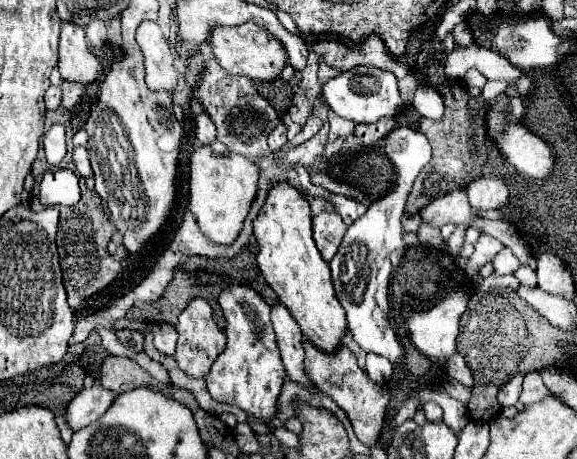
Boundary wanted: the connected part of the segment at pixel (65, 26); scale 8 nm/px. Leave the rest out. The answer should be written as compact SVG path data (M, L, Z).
M62 22L58 52L58 70L64 80L82 80L82 84L88 84L100 78L102 64L88 50L84 30L78 24Z

